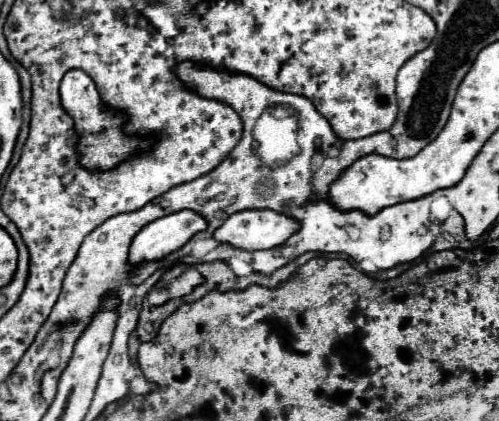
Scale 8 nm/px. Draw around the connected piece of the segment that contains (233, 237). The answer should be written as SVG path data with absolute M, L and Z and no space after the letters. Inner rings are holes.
M242 210L216 228L212 238L218 244L230 244L254 252L282 244L292 232L296 232L296 228L296 220L290 220L284 214L272 210Z

